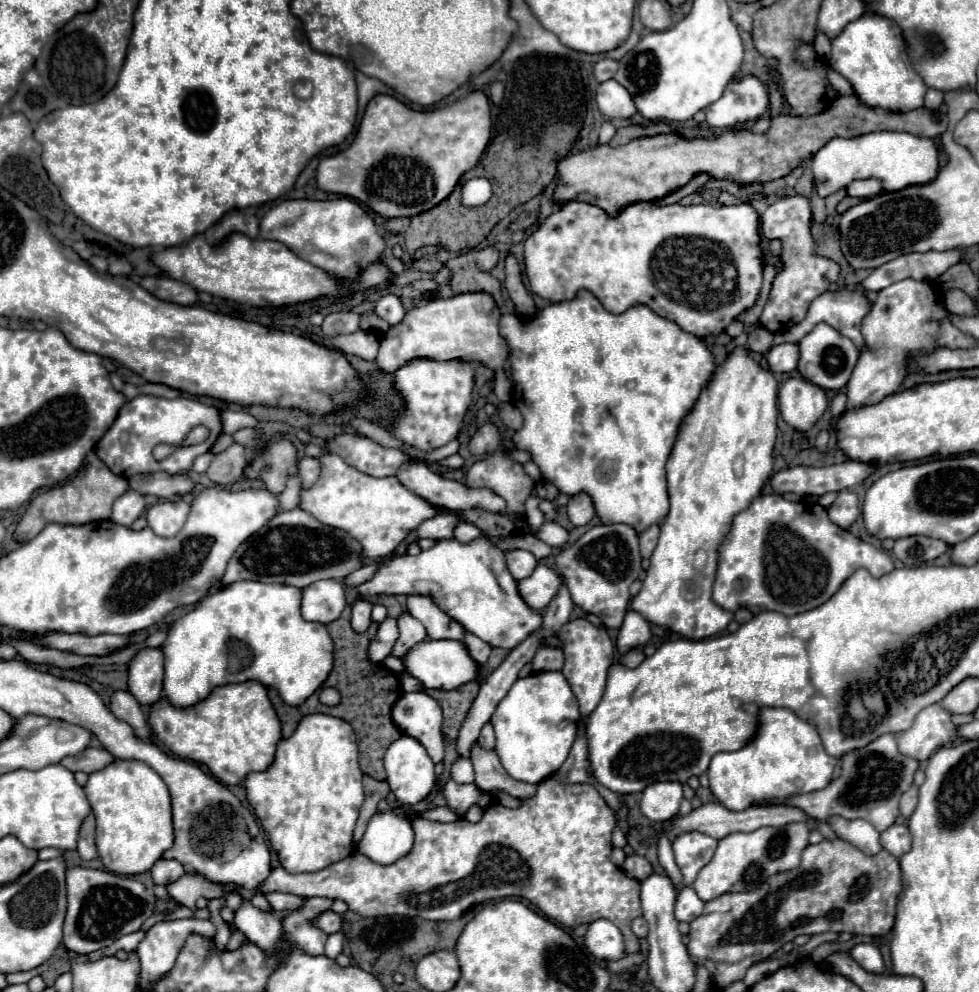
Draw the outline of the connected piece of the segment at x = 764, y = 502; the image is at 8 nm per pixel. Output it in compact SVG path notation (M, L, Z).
M760 495L746 511L734 517L732 529L720 547L714 601L728 611L748 607L752 613L780 611L784 615L796 615L828 601L828 597L832 597L838 587L860 567L868 569L874 577L882 577L894 569L894 561L886 551L874 547L872 543L864 543L852 533L834 525L828 519L826 509L818 503L792 503L782 495Z

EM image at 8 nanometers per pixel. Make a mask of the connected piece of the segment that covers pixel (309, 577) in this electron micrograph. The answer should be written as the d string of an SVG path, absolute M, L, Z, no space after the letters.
M292 509L278 513L236 549L222 577L222 583L228 585L234 581L252 579L262 583L294 585L302 589L320 579L340 579L360 567L360 545L356 545L352 537L340 529L328 529L326 525L320 525L302 509Z

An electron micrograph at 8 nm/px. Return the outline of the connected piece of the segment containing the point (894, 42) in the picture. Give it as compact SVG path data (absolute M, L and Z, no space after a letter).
M862 15L860 19L848 23L846 29L836 39L832 39L832 57L828 65L852 83L854 93L868 107L906 113L922 107L924 103L928 87L908 65L902 33L890 19L878 15Z

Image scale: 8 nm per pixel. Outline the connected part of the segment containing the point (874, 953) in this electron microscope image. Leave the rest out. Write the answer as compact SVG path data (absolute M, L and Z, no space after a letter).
M860 943L860 945L852 947L850 955L852 955L852 959L860 967L864 967L870 973L880 973L880 975L886 973L884 959L882 959L882 955L880 955L880 951L878 951L876 945L872 945L872 943Z

